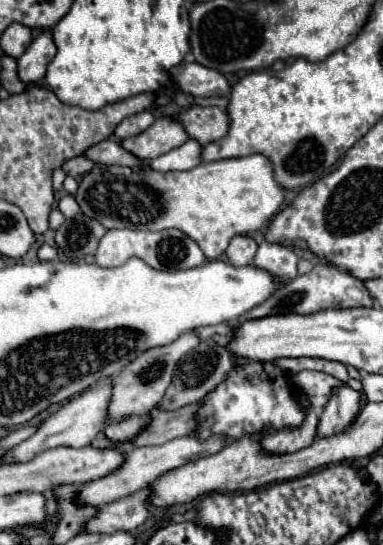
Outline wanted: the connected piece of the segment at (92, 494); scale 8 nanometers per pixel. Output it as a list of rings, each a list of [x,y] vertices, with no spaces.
[[[186,435],[186,437],[180,437],[180,439],[172,439],[164,445],[158,445],[158,447],[140,447],[140,449],[132,449],[126,453],[124,457],[124,463],[112,471],[110,475],[106,477],[100,477],[100,479],[94,479],[90,483],[84,483],[80,485],[80,491],[74,499],[76,505],[80,507],[100,507],[100,505],[106,505],[106,503],[112,503],[116,499],[122,499],[122,497],[128,497],[144,487],[148,487],[148,483],[152,483],[156,477],[160,477],[162,473],[166,471],[172,471],[176,467],[182,467],[184,463],[190,463],[190,461],[196,461],[196,459],[202,459],[202,457],[208,457],[208,455],[214,455],[216,451],[220,451],[222,447],[226,445],[224,439],[220,437],[212,437],[208,441],[200,441],[196,439],[194,435]]]

